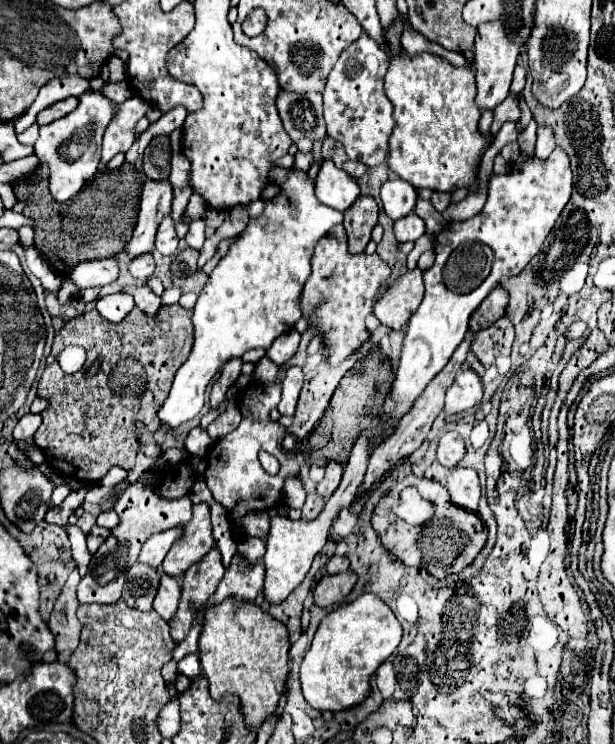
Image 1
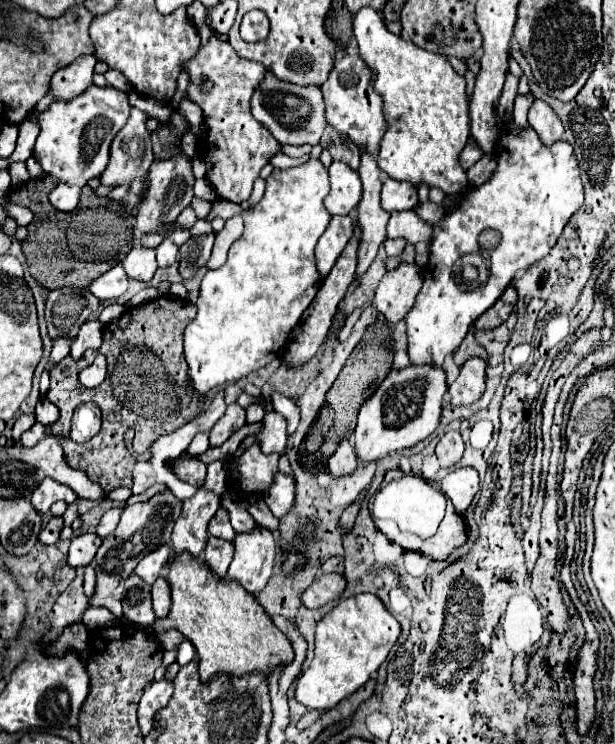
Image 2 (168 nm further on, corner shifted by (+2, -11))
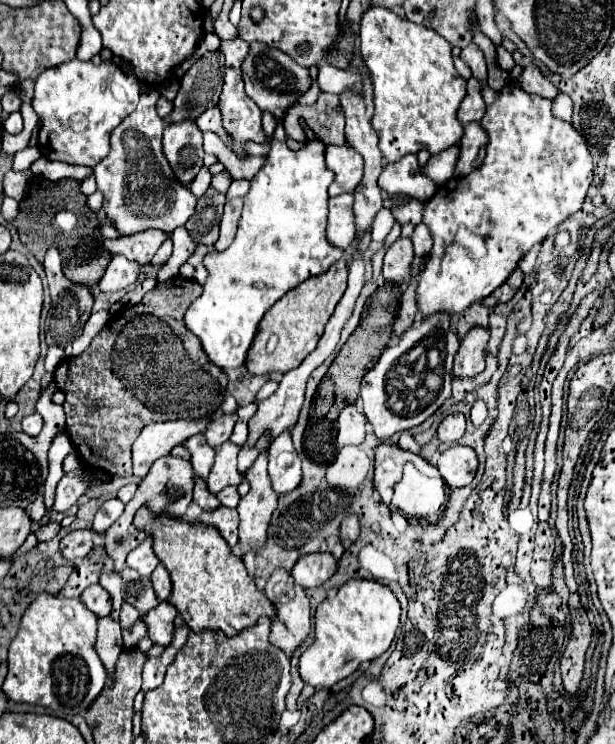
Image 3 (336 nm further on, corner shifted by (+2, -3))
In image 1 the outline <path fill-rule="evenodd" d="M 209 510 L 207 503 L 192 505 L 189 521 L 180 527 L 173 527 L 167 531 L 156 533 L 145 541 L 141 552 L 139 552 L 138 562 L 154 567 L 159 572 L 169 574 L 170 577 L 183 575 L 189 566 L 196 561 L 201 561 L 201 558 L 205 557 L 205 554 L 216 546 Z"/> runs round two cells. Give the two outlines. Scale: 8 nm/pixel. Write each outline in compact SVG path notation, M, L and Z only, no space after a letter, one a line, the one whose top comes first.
M207 503L192 505L190 519L181 526L182 535L174 541L159 572L170 577L183 575L189 566L201 561L216 546L209 510Z
M181 526L161 531L161 533L149 537L145 544L142 545L138 562L160 570L167 553L171 550L174 541L180 538L180 535L182 535Z

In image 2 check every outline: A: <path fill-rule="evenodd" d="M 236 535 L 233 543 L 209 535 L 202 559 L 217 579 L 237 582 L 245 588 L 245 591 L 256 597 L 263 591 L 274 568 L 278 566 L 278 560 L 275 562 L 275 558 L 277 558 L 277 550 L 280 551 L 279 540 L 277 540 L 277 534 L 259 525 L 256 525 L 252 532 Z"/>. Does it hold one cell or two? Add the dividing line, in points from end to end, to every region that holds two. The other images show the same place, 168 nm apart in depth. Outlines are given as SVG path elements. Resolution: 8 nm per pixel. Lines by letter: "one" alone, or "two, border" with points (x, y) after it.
A: two, border (232, 543), (233, 555), (225, 574), (226, 578)

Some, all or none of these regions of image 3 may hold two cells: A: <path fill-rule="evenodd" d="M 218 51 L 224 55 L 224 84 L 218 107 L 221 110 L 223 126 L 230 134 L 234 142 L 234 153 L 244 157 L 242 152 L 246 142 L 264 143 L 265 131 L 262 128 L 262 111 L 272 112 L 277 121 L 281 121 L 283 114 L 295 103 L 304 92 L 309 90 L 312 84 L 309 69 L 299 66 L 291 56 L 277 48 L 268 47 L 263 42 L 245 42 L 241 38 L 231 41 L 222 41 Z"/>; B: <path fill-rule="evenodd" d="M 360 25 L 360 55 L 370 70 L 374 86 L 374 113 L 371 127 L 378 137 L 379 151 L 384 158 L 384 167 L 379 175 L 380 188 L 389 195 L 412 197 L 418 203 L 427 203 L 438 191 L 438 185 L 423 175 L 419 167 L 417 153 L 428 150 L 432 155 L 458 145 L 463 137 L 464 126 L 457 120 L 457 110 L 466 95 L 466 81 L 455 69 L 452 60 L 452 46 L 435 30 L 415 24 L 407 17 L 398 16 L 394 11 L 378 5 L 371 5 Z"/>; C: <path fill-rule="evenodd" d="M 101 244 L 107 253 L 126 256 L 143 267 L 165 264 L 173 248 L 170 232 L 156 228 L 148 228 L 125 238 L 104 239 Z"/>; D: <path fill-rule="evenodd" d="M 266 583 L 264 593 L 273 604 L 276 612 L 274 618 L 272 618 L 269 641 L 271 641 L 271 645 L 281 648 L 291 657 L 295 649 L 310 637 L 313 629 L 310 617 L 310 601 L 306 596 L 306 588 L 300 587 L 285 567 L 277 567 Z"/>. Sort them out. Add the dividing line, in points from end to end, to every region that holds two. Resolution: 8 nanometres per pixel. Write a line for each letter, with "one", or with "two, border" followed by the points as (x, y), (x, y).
A: two, border (249, 43), (241, 64), (243, 89), (262, 110)
B: two, border (415, 155), (405, 154), (400, 159), (385, 162)
C: two, border (170, 237), (166, 238), (152, 255), (150, 264)
D: one

